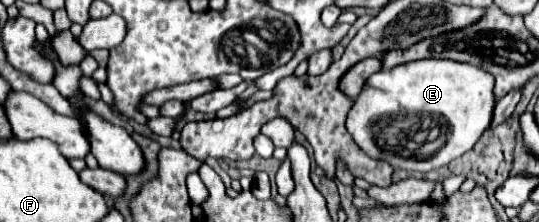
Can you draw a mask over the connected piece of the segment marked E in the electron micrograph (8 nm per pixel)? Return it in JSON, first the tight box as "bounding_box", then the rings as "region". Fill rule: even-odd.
{"bounding_box":[347,60,493,172],"region":[[[415,60],[391,70],[379,70],[367,78],[361,94],[353,100],[353,106],[347,112],[347,130],[367,156],[387,160],[393,168],[431,172],[473,148],[491,124],[493,106],[493,76],[485,70],[455,60]]]}

